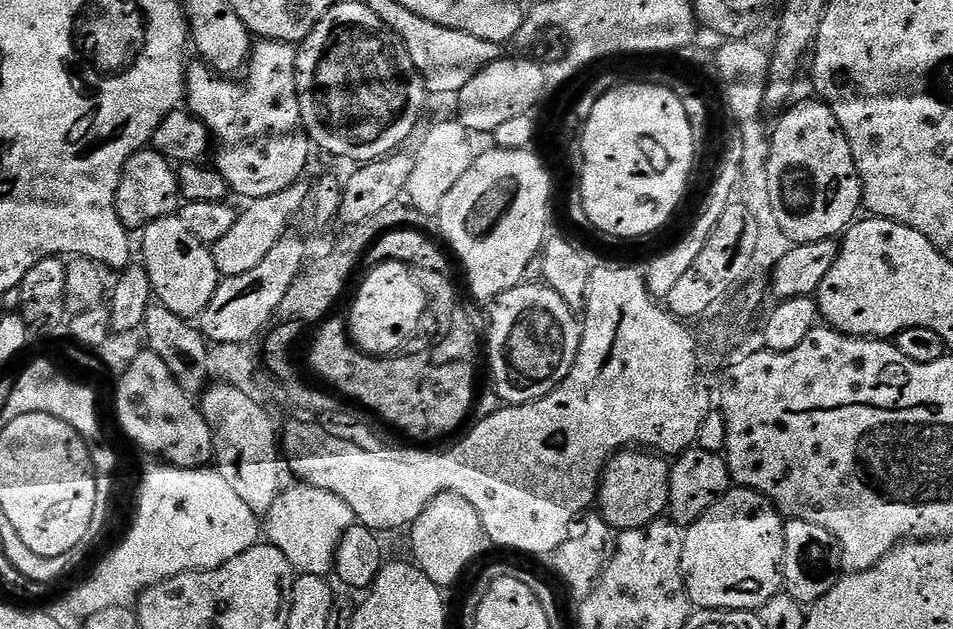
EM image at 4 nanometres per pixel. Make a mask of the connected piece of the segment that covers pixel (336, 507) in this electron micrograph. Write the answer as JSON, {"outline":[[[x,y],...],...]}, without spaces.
{"outline":[[[305,482],[283,489],[266,513],[264,532],[267,541],[282,550],[293,571],[307,576],[327,577],[335,569],[336,550],[346,530],[356,522],[352,508],[332,491]]]}

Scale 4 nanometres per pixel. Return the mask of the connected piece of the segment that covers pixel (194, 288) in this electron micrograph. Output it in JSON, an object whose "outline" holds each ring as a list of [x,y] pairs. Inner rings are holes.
{"outline":[[[179,215],[163,216],[143,229],[144,269],[150,274],[155,299],[183,320],[195,321],[214,298],[222,279],[212,257],[212,249],[194,235]]]}

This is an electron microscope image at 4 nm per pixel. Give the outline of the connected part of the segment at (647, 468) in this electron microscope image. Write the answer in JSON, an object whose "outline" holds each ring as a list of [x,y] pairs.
{"outline":[[[648,450],[616,453],[604,470],[598,493],[598,511],[613,530],[641,528],[661,519],[668,507],[670,464],[663,455]]]}

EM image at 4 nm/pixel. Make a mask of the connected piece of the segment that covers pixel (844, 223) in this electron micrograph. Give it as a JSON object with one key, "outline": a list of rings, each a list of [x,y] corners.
{"outline":[[[819,98],[813,100],[804,100],[801,104],[793,103],[791,107],[783,113],[784,116],[780,120],[780,125],[777,126],[776,132],[771,133],[770,139],[772,145],[770,146],[770,158],[768,159],[768,203],[770,205],[770,213],[776,219],[776,224],[785,232],[786,235],[792,239],[793,245],[809,244],[810,242],[818,242],[819,240],[831,240],[839,237],[857,219],[858,213],[861,211],[862,201],[864,199],[864,184],[860,181],[860,171],[856,165],[854,154],[850,150],[850,142],[846,138],[846,134],[842,130],[842,126],[838,122],[838,118],[834,118],[832,113],[832,105],[825,104]]]}

